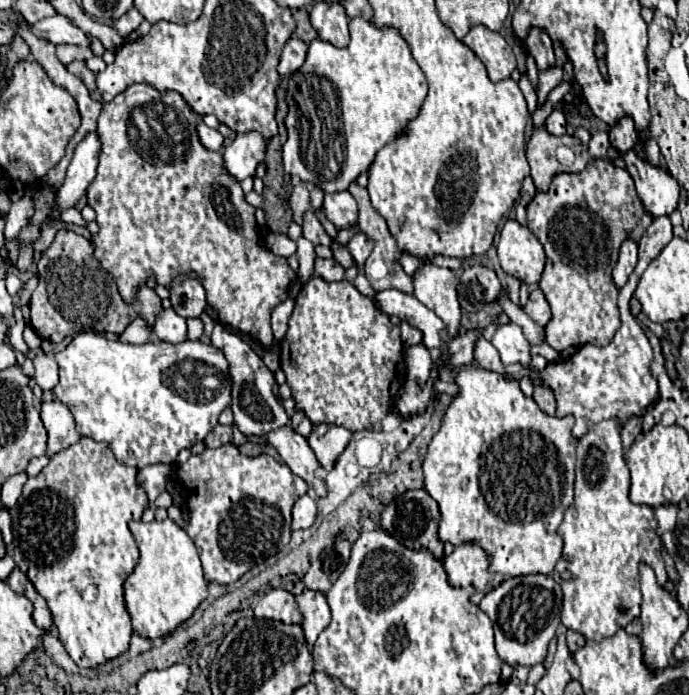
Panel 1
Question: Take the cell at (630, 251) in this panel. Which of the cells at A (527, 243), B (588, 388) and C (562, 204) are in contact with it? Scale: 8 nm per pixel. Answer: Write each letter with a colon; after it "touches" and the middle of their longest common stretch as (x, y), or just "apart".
A: apart
B: touches (633, 267)
C: touches (617, 259)

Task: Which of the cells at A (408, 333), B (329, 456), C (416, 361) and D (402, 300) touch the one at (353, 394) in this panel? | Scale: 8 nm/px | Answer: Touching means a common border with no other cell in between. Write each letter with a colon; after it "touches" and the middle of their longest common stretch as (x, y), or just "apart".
A: touches (400, 337)
B: touches (334, 424)
C: touches (405, 364)
D: touches (384, 312)

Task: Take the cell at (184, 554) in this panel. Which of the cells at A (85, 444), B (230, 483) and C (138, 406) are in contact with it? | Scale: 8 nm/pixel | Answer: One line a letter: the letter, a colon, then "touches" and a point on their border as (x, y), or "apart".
A: touches (130, 572)
B: touches (199, 554)
C: apart

